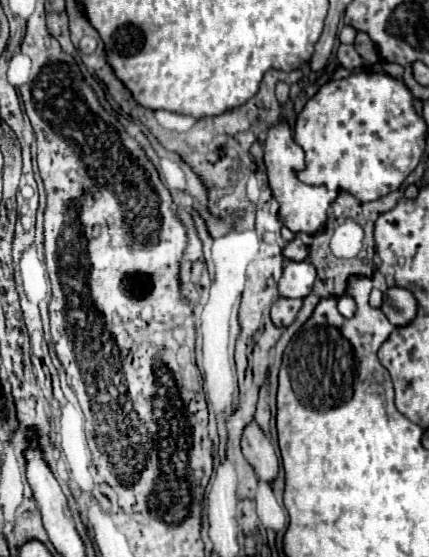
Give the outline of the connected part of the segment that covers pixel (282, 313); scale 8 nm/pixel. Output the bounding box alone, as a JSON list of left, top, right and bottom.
[272,298,302,326]

